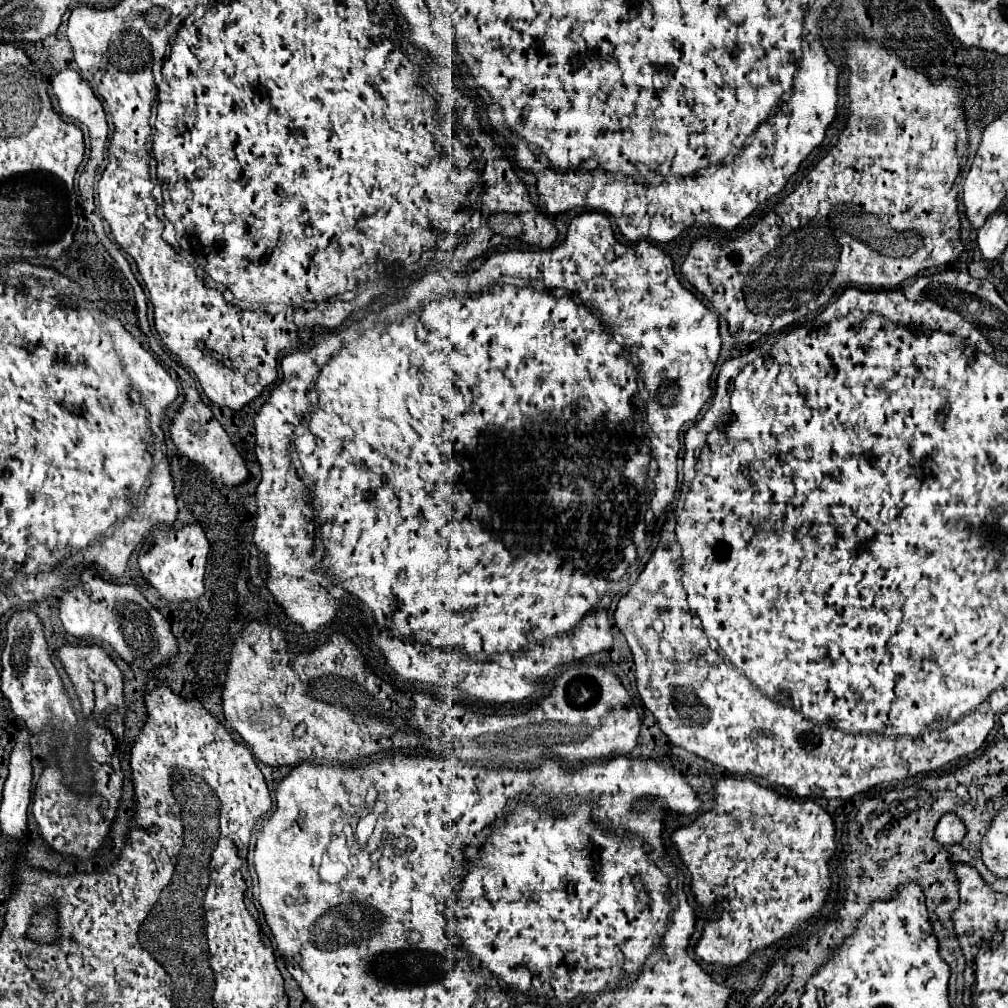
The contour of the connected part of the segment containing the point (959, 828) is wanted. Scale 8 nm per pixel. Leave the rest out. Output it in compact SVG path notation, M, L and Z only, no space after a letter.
M946 813L936 825L936 839L944 845L960 841L962 835L966 835L966 825L954 813Z

